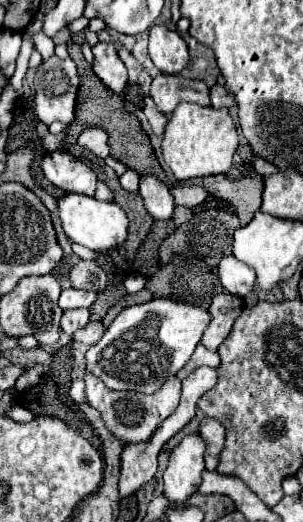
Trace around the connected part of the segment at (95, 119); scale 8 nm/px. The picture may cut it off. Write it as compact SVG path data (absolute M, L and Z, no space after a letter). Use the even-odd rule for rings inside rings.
M73 42L67 44L69 46L69 54L73 58L73 62L77 64L77 70L79 70L79 76L83 80L83 86L79 88L79 102L77 102L77 114L75 114L75 122L68 128L68 137L58 147L58 151L68 152L69 147L77 142L77 139L81 132L85 128L92 126L99 126L103 128L107 134L109 134L109 148L111 148L111 156L117 158L119 162L123 162L127 168L133 168L137 170L139 174L143 174L143 140L147 140L139 128L139 120L129 114L123 106L123 100L121 96L117 94L111 94L111 90L107 90L107 86L103 86L103 82L99 82L99 78L95 78L95 72L93 68L87 64L87 60L83 58L81 54L81 48ZM135 154L135 156L133 156ZM135 158L135 160L133 160Z

